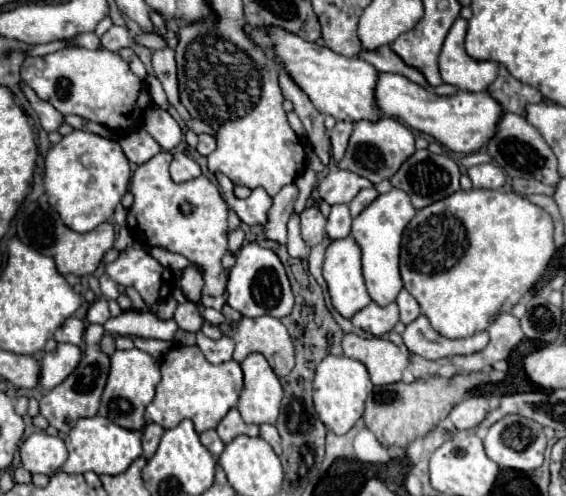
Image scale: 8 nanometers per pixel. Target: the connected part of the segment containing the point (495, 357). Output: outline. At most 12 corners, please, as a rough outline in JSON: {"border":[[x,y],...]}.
{"border":[[500,313],[490,343],[468,357],[452,357],[462,371],[482,371],[506,359],[524,339],[520,319]]}

